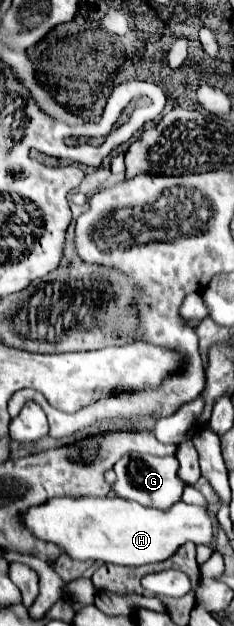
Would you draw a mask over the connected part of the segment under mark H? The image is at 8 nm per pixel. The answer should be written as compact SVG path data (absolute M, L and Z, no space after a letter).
M117 496L105 498L53 498L43 506L27 510L25 526L41 540L55 542L75 560L103 560L121 566L163 562L187 542L211 546L213 520L207 506L177 502L169 510L145 508Z

